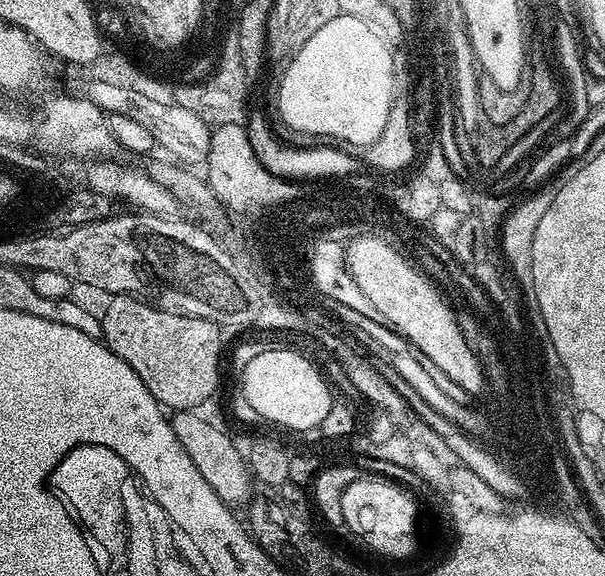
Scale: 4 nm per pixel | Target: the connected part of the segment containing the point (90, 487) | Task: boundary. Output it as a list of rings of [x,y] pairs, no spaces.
[[[78,445],[54,468],[52,474],[53,488],[60,494],[77,524],[95,542],[103,541],[113,549],[120,549],[122,545],[122,507],[118,491],[124,476],[120,455],[103,445]]]

